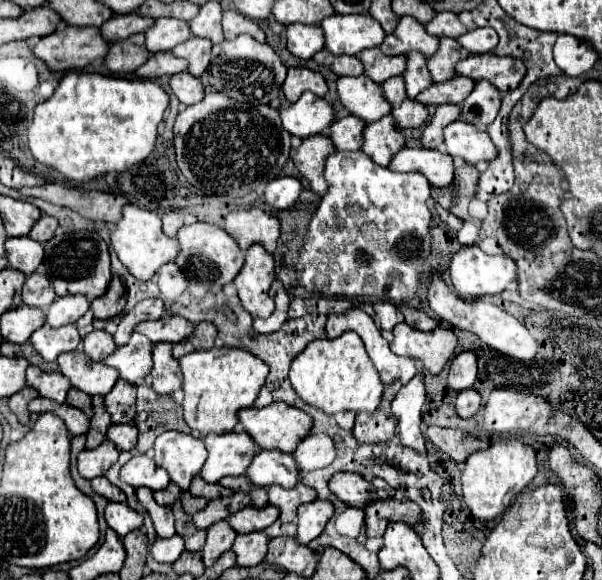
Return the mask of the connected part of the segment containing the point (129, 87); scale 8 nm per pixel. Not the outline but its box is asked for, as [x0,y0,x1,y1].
[29,72,169,182]

